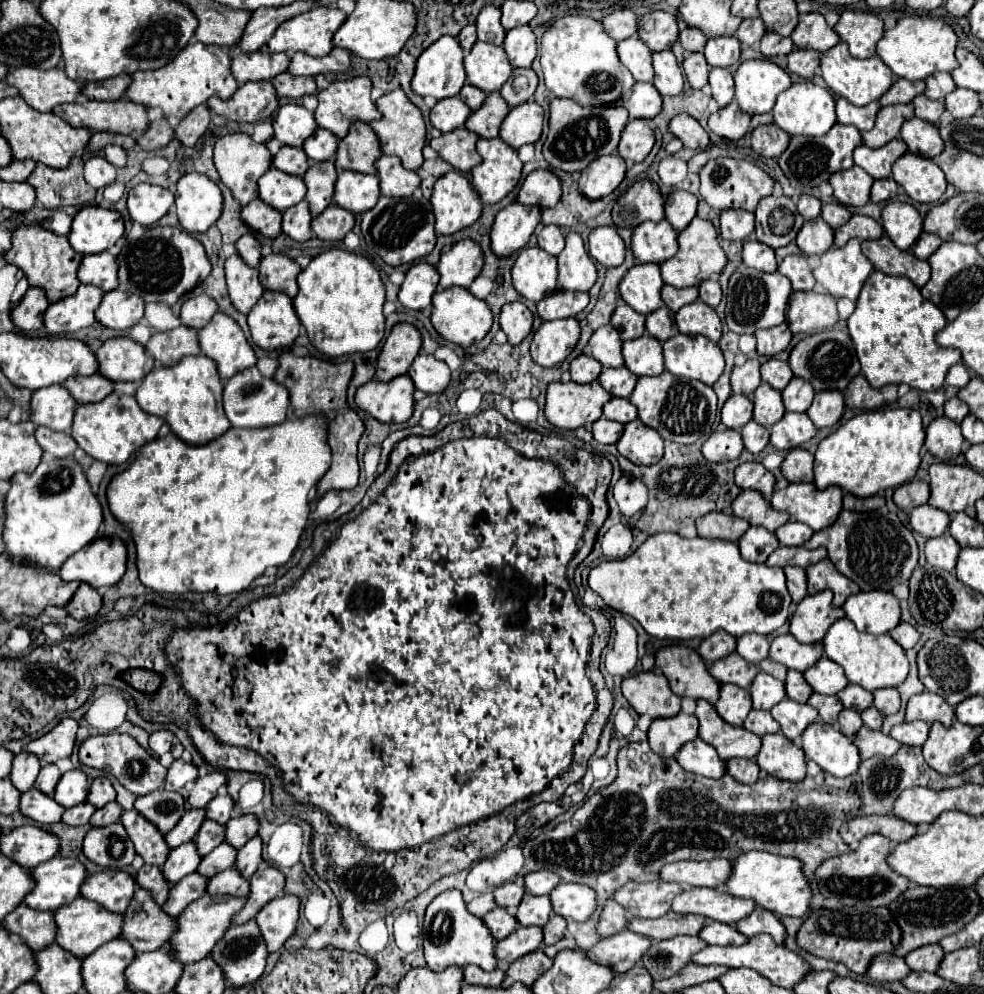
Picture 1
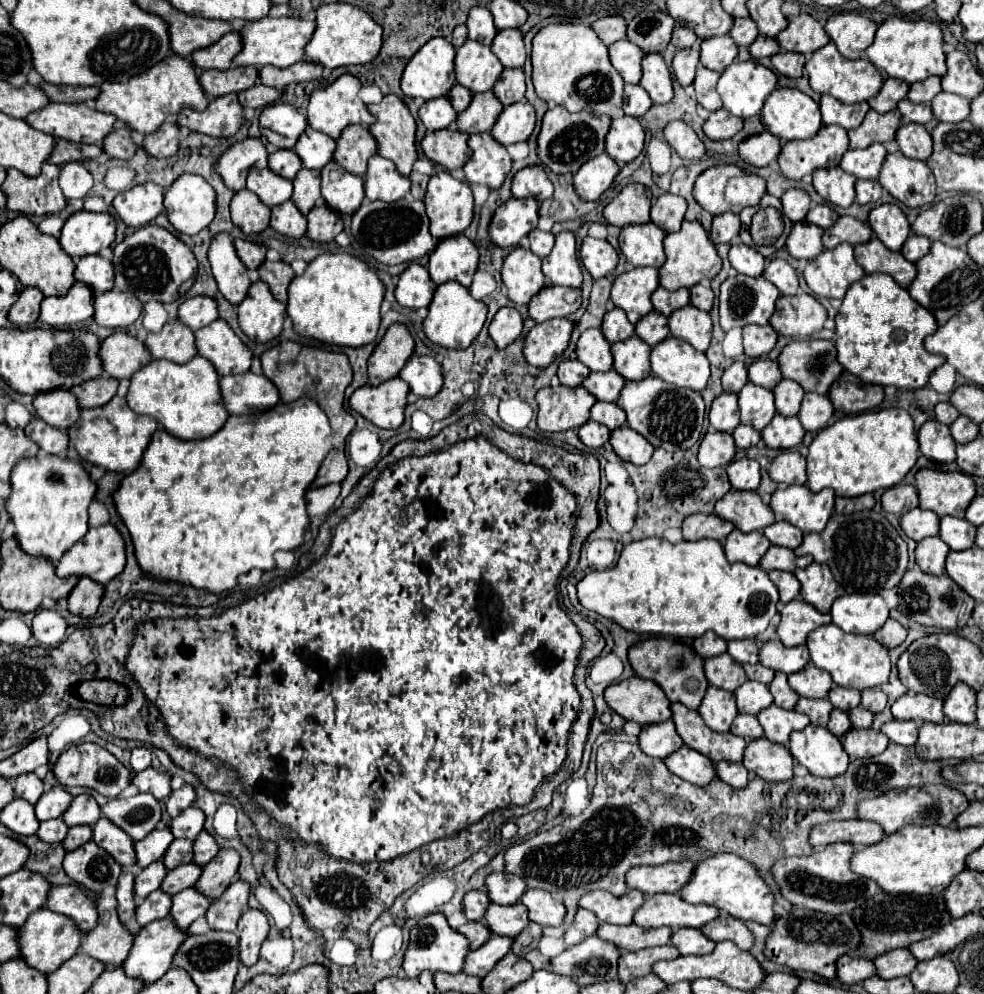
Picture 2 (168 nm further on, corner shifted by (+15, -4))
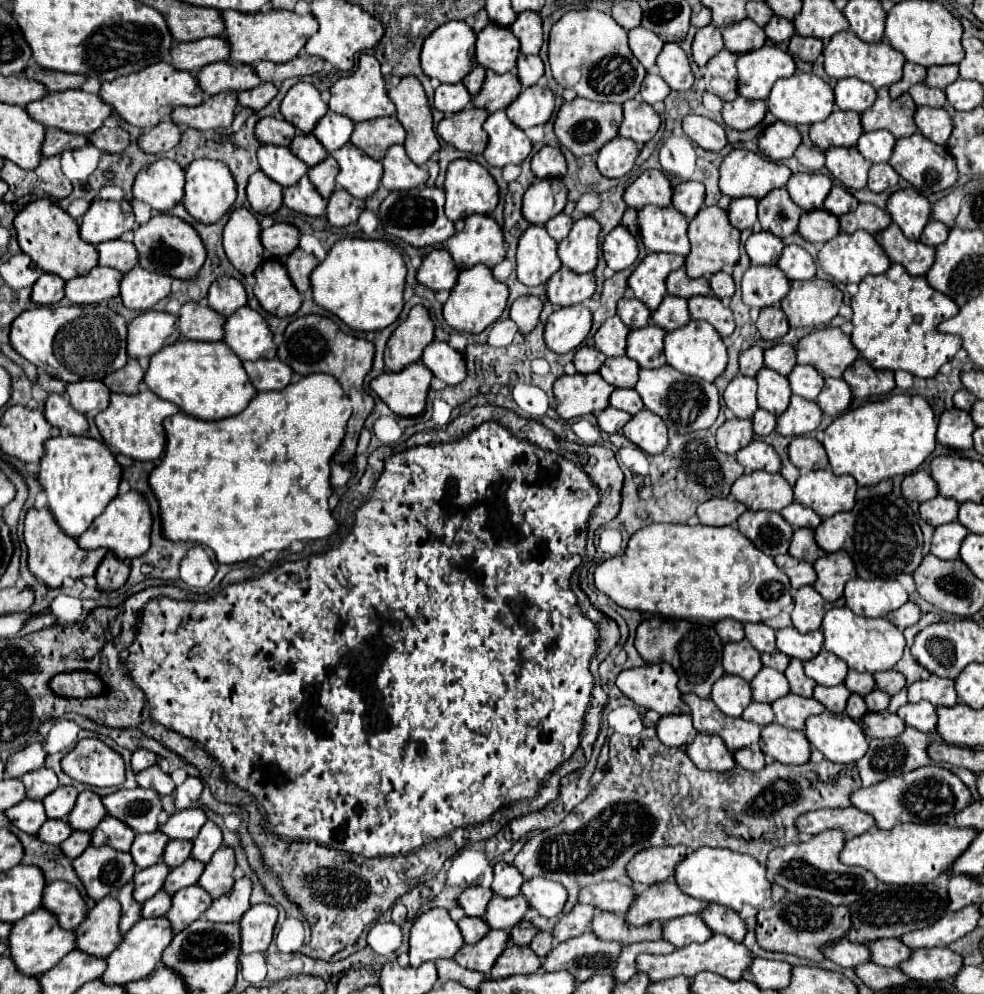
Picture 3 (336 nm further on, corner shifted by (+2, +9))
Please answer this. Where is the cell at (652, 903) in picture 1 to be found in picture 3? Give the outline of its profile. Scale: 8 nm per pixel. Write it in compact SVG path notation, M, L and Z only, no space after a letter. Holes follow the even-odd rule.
M617 882L591 884L579 892L581 904L593 904L599 910L607 910L615 914L625 914L625 910L629 910L629 906L633 904L633 898L637 898L635 890L631 886Z

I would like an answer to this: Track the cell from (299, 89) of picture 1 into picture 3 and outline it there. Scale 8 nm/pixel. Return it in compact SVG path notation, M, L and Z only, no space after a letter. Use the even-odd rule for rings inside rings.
M265 82L265 84L259 84L257 88L239 92L239 104L253 110L261 110L271 102L273 96L277 96L277 86L271 82Z

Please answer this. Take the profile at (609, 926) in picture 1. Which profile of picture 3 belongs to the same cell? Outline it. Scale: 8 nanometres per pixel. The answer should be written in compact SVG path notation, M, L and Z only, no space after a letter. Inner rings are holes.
M577 904L569 914L565 914L557 922L557 926L553 930L553 938L563 942L563 940L569 940L569 938L581 936L583 932L589 930L589 920L593 920L593 914L595 914L595 906Z

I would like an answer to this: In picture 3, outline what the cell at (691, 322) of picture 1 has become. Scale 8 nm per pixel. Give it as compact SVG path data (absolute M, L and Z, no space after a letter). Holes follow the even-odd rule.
M703 294L689 298L689 314L691 320L705 320L709 322L719 334L729 336L733 332L733 312L729 306L725 306L717 296Z

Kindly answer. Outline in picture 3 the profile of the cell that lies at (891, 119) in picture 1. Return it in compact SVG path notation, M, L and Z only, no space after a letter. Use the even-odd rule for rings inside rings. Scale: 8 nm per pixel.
M881 88L877 90L875 104L861 114L861 126L863 130L889 130L895 138L905 138L917 132L913 114L915 102L909 94L891 100L887 88Z

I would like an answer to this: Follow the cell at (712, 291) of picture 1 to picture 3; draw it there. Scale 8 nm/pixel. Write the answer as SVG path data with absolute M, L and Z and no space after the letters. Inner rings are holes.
M723 270L717 272L711 276L709 282L711 282L711 292L721 300L729 300L735 292L735 284L733 284L733 278L729 272L723 272Z

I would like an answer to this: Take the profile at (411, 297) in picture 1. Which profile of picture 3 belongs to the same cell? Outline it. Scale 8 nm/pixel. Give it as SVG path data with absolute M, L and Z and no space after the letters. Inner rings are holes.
M431 250L423 256L423 262L417 270L417 282L431 288L433 292L451 290L457 282L459 270L447 250Z

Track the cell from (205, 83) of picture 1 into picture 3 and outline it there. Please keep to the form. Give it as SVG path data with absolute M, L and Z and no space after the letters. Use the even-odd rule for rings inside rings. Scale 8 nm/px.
M157 62L153 66L147 66L145 70L139 70L137 74L127 74L123 78L115 78L113 82L103 82L99 96L103 98L103 102L111 104L125 122L149 130L161 120L169 118L175 106L201 104L205 92L197 86L197 78L191 72L181 72L169 62Z

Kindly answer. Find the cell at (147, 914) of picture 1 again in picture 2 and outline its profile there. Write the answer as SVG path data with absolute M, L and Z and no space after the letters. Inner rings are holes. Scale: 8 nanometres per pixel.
M102 895L98 899L98 925L86 933L82 937L82 945L80 945L80 951L88 957L94 957L98 961L102 961L104 965L120 965L124 963L124 959L128 957L128 947L132 947L132 933L128 927L124 927L120 921L118 921L118 915L116 915L116 899L114 897L106 897Z

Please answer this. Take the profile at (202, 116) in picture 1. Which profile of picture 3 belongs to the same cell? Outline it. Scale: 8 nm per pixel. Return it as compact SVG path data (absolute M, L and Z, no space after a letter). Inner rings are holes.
M163 120L159 126L141 134L139 148L143 152L157 154L157 152L167 152L167 150L175 148L179 142L181 142L179 126L173 124L173 120Z

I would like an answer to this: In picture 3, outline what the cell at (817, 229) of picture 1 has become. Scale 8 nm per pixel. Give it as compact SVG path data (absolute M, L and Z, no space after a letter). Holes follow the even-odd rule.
M827 210L803 212L797 232L803 236L803 240L819 246L839 234L839 220L837 220L837 216L829 214Z

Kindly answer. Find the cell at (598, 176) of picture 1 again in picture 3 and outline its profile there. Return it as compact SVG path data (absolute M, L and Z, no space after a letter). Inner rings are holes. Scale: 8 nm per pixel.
M613 138L613 142L607 142L599 156L597 156L597 168L605 178L621 178L625 176L637 158L639 150L635 146L635 142L631 142L629 138Z

